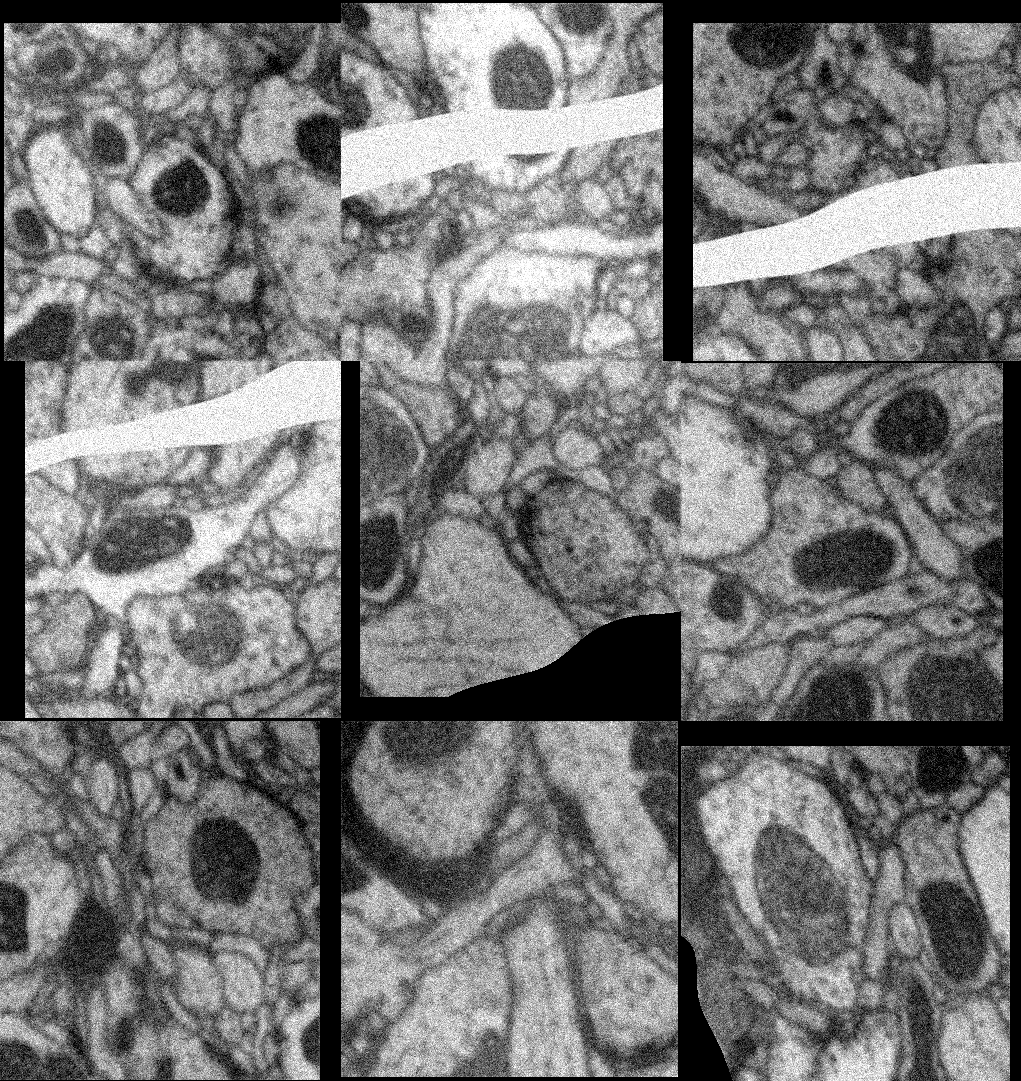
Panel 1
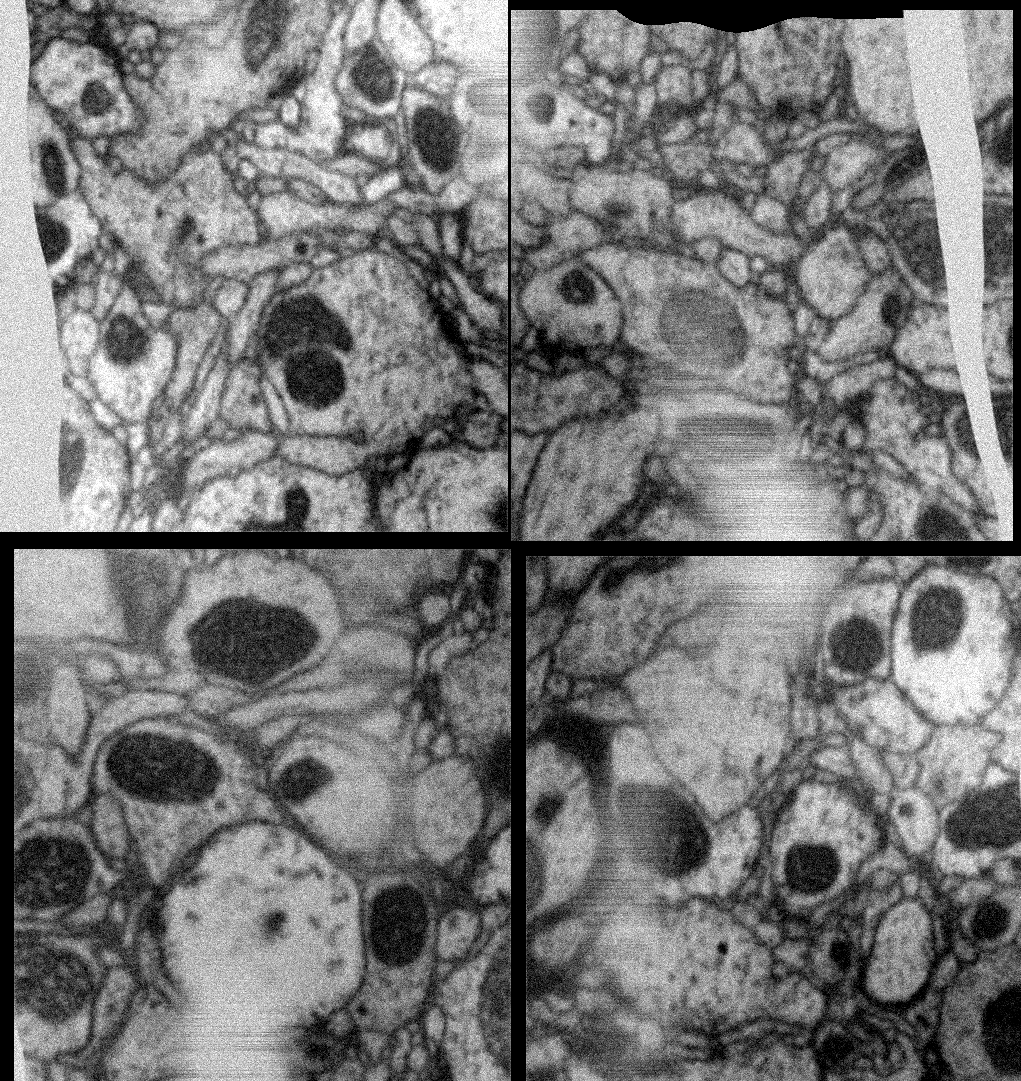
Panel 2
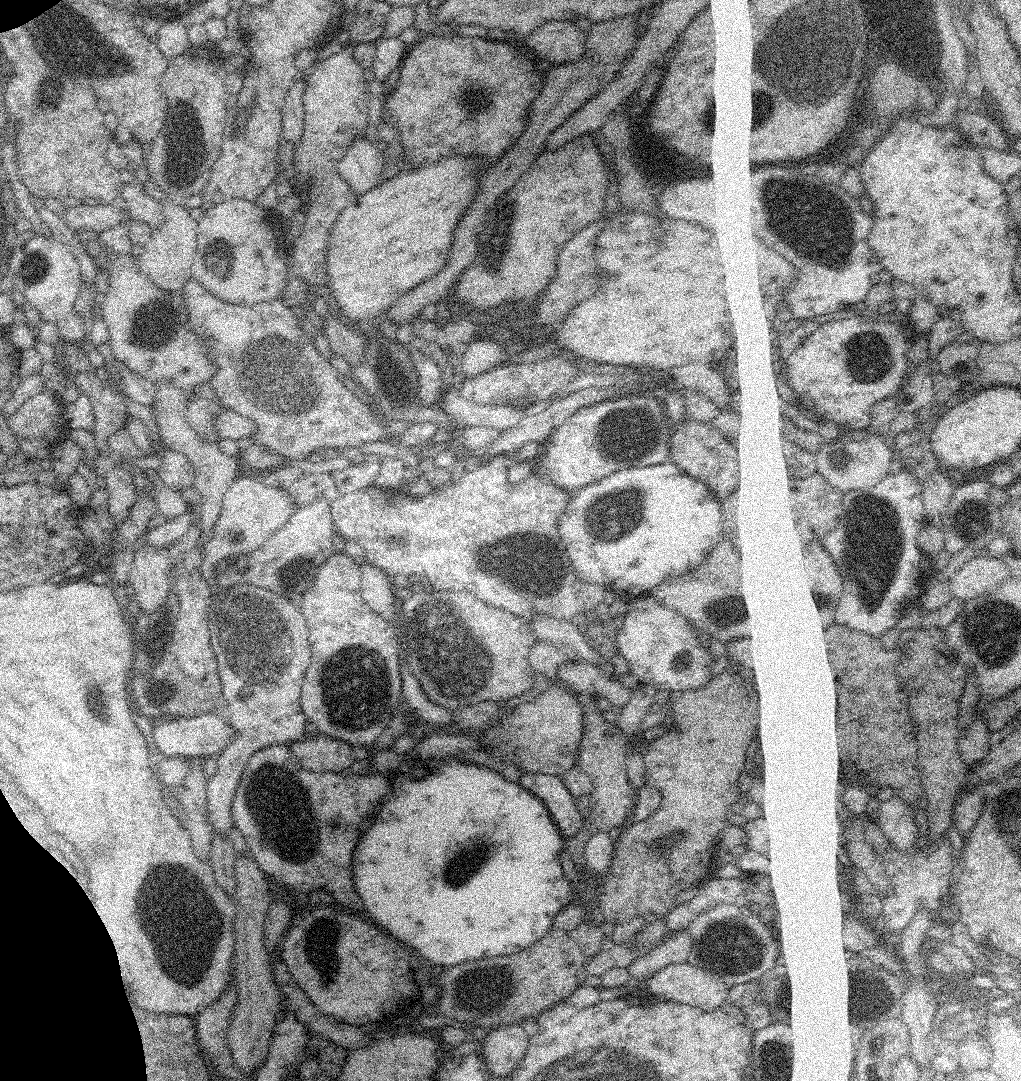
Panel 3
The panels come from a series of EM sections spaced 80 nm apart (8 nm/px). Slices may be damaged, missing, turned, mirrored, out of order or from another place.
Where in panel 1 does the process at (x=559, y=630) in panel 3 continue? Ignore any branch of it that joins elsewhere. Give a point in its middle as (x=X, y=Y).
(x=143, y=551)

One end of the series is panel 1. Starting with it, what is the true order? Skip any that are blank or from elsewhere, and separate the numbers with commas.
1, 2, 3

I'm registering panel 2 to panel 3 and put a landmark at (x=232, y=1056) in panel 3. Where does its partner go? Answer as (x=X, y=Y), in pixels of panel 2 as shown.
(x=391, y=662)

